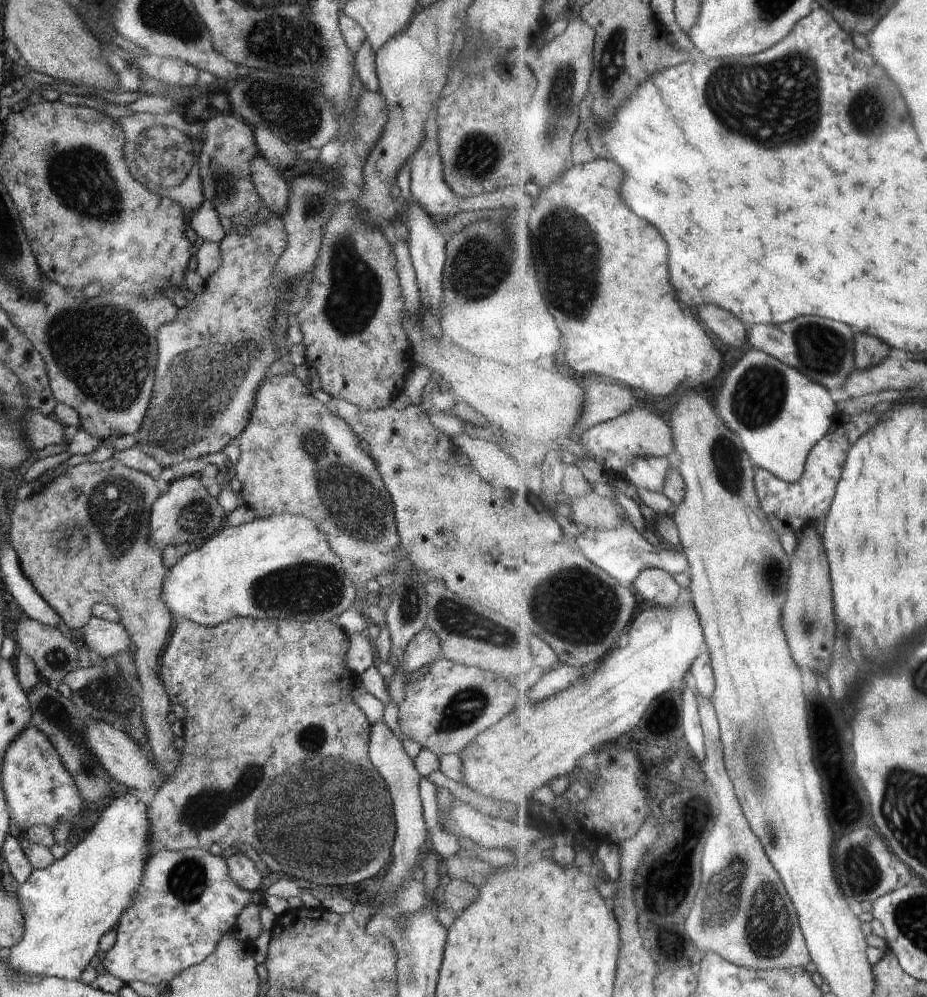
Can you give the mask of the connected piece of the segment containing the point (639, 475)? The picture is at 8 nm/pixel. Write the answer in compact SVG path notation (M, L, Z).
M646 455L646 458L636 458L632 464L628 464L625 472L640 492L652 490L664 493L670 470L672 465L668 458Z

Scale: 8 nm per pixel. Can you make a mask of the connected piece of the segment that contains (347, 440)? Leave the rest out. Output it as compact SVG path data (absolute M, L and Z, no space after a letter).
M295 373L288 374L288 376L270 376L260 384L260 388L256 392L256 404L254 404L254 410L252 410L248 426L246 426L246 430L238 437L240 457L238 458L238 462L234 464L234 474L240 481L239 492L242 494L242 500L244 500L245 505L258 512L260 517L272 518L276 514L292 514L292 516L306 516L306 518L310 518L316 524L316 528L326 534L326 542L334 550L334 554L340 558L340 562L342 562L342 566L344 566L350 582L354 586L365 588L368 581L377 580L379 577L383 577L384 574L392 574L396 570L396 566L402 560L402 556L400 556L402 544L396 528L394 506L390 494L388 494L388 490L386 490L386 486L382 482L377 464L364 452L360 444L360 438L354 434L352 428L342 418L336 416L336 414L332 414L326 408L326 403L314 398L302 382L298 380Z

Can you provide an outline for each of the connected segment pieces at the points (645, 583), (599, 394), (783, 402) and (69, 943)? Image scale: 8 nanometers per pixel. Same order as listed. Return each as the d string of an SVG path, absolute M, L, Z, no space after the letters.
M650 568L636 580L638 592L648 600L662 606L672 606L683 595L684 589L667 570Z
M590 384L586 386L586 402L578 422L577 434L582 436L586 430L590 431L594 426L620 418L645 404L634 396L632 388L624 384Z
M752 348L732 368L726 370L724 390L716 399L717 410L727 425L740 436L756 466L768 469L789 483L799 483L805 477L810 453L833 429L840 410L829 389L808 378L801 370L788 366L782 359Z
M133 793L122 794L109 803L84 840L69 848L61 860L55 860L43 869L33 869L30 878L24 884L19 884L16 894L22 900L24 936L16 946L10 948L7 961L10 970L14 970L18 976L54 976L60 980L78 981L90 960L101 954L100 938L115 928L122 912L130 906L132 896L140 886L146 860L151 855L148 842L150 822L146 812L148 808Z

